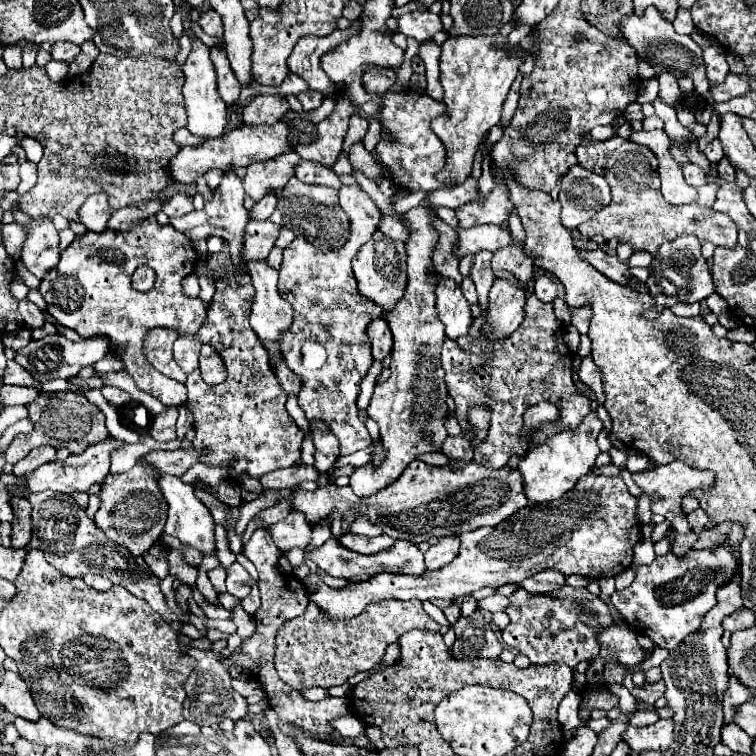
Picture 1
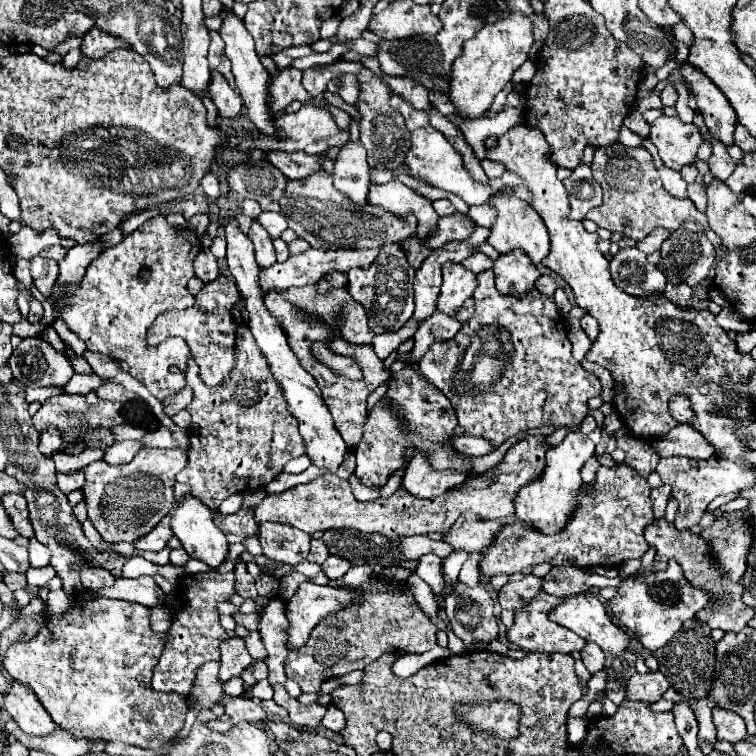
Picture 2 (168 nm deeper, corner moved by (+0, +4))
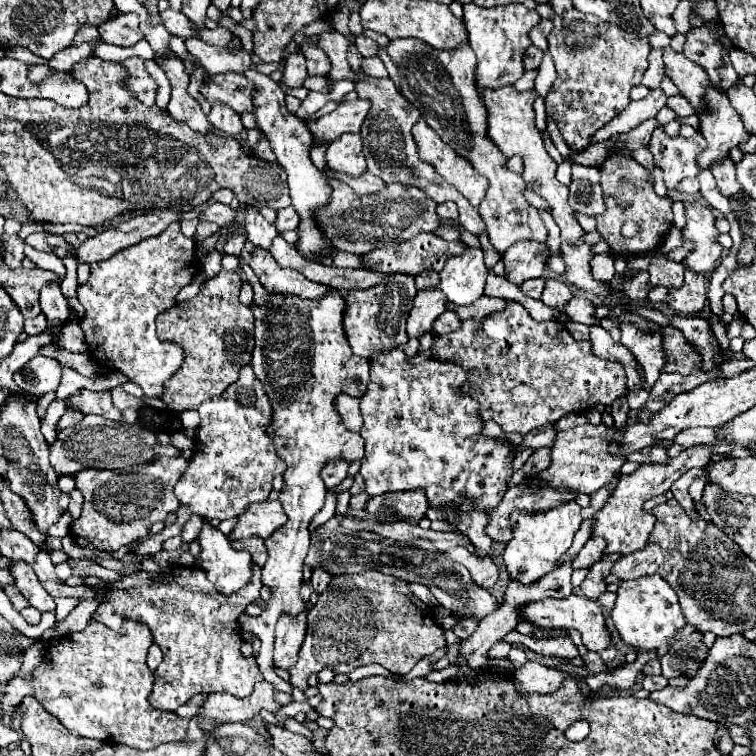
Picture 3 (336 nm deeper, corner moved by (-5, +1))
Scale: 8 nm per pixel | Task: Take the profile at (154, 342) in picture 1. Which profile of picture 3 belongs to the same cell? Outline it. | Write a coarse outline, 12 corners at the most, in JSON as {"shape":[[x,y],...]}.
{"shape":[[221,270],[157,316],[181,344],[161,398],[195,410],[239,378],[255,344],[239,274]]}

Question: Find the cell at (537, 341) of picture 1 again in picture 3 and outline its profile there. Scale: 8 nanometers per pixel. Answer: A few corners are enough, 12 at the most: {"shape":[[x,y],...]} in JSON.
{"shape":[[515,300],[439,336],[431,360],[505,434],[627,392],[557,320]]}

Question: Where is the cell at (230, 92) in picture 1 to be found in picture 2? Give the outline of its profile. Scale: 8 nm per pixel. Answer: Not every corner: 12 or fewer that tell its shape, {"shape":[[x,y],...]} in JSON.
{"shape":[[212,71],[208,93],[220,117],[236,117],[242,109],[240,95],[226,79]]}

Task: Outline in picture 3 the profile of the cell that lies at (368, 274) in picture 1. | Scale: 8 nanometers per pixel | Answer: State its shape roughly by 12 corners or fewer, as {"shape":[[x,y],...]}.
{"shape":[[415,280],[349,290],[345,334],[369,358],[407,342]]}

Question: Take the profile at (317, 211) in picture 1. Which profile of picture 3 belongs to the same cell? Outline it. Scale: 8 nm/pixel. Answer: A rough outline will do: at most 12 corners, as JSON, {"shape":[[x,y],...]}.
{"shape":[[345,182],[317,210],[323,238],[367,254],[433,232],[437,204],[389,184],[357,198]]}

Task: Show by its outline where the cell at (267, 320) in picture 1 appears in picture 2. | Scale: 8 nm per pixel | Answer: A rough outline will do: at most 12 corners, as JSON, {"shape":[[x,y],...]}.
{"shape":[[258,221],[250,225],[258,267],[276,263],[272,239]]}

